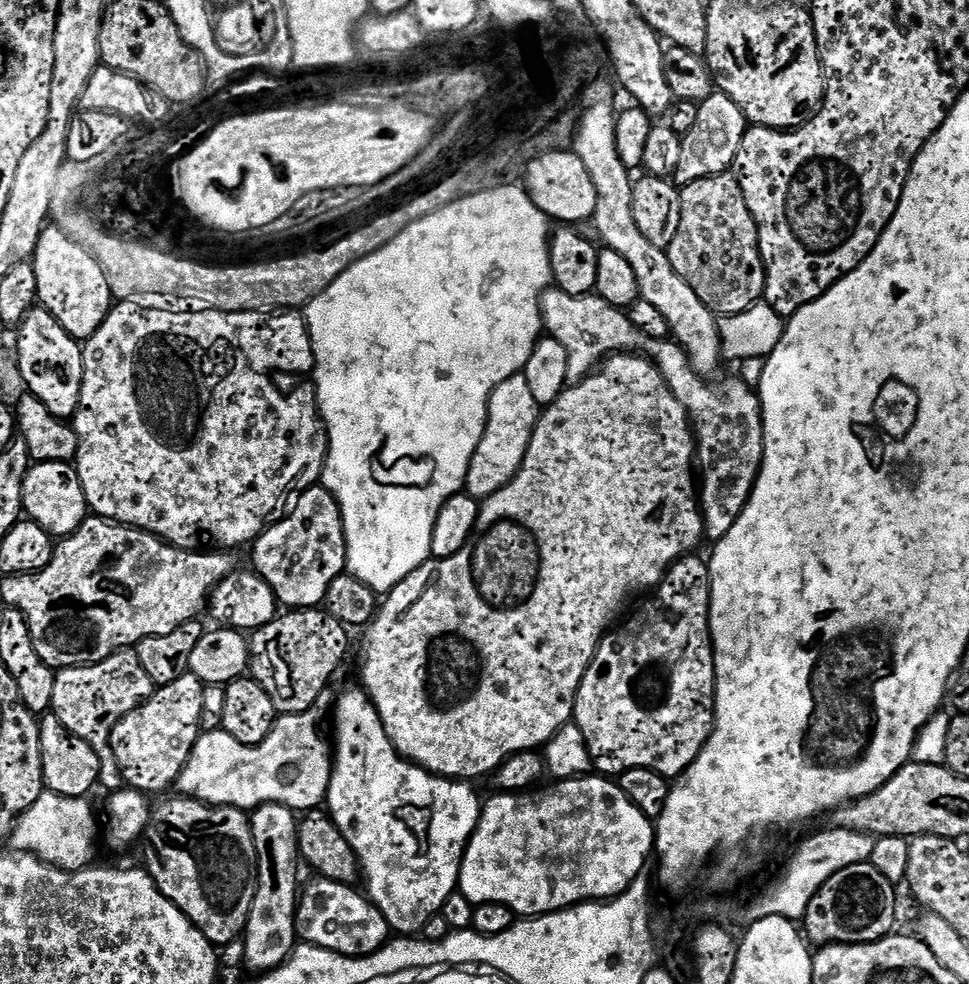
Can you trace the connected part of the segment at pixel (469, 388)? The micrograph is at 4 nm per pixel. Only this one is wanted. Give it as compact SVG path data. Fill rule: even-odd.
M515 182L503 184L501 188L488 188L484 192L470 192L445 208L439 208L426 218L414 222L394 242L382 246L374 254L356 260L326 290L322 290L306 305L308 333L314 350L316 371L316 407L320 409L320 419L328 433L328 453L324 459L322 486L338 502L342 510L347 571L357 576L370 590L377 594L387 594L402 582L418 566L422 566L432 556L434 526L439 511L450 498L465 491L470 470L470 458L482 442L482 434L488 421L490 394L506 378L514 378L523 373L526 362L534 346L542 338L544 319L540 317L540 297L553 287L550 266L550 217L528 196L523 187Z

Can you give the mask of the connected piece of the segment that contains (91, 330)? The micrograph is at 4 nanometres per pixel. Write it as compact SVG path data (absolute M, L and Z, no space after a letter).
M48 226L38 238L36 254L30 263L37 279L36 299L39 307L54 314L58 326L62 326L62 330L66 330L66 334L70 334L75 340L89 340L98 330L98 326L106 322L114 307L110 282L99 262L63 228Z

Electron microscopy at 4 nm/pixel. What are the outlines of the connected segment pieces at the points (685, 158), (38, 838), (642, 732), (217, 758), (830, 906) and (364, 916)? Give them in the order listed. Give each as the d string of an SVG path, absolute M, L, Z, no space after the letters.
M719 90L699 101L697 108L700 109L688 133L685 131L682 136L682 162L678 162L674 173L675 183L680 186L729 171L735 165L738 146L742 146L742 138L750 127L744 111Z
M45 790L38 802L30 806L16 821L10 844L17 852L28 852L55 868L77 872L89 867L96 856L96 816L87 799L78 796L59 796Z
M700 554L683 556L681 560L676 561L669 568L668 573L664 575L664 579L660 581L657 588L643 601L645 604L624 625L621 623L619 626L613 627L600 641L594 658L576 691L576 710L574 713L574 723L581 731L582 738L585 739L591 767L597 773L608 778L619 778L626 771L645 768L657 772L658 775L665 778L679 778L692 765L694 758L698 758L702 746L708 741L708 735L712 733L712 723L716 717L716 667L712 653L712 631L708 625L711 601L712 579L708 569L708 560L705 557L700 557Z
M309 710L277 715L270 734L257 744L238 742L223 730L203 733L176 780L175 791L180 791L181 797L221 804L223 808L255 810L261 804L281 804L297 814L319 809L328 799L334 760L316 729L318 713Z
M871 862L846 866L846 870L838 870L834 878L826 878L810 898L802 921L803 935L816 946L865 944L891 936L896 924L896 892L897 889L874 870Z
M313 878L308 885L303 885L302 895L296 905L296 930L299 939L306 944L313 944L319 948L325 948L331 952L337 952L343 956L369 956L378 949L384 947L390 939L390 929L386 918L377 910L371 900L360 896L355 887L339 884L337 881Z

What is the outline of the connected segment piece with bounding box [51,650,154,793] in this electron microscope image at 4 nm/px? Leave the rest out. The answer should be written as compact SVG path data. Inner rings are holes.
M134 650L116 652L97 664L61 668L57 671L51 711L60 719L62 726L70 730L70 734L82 738L82 742L89 744L100 755L99 787L108 788L109 793L121 791L125 787L110 747L114 726L118 726L118 722L122 722L126 714L147 702L153 691L150 674L142 670L138 654Z

